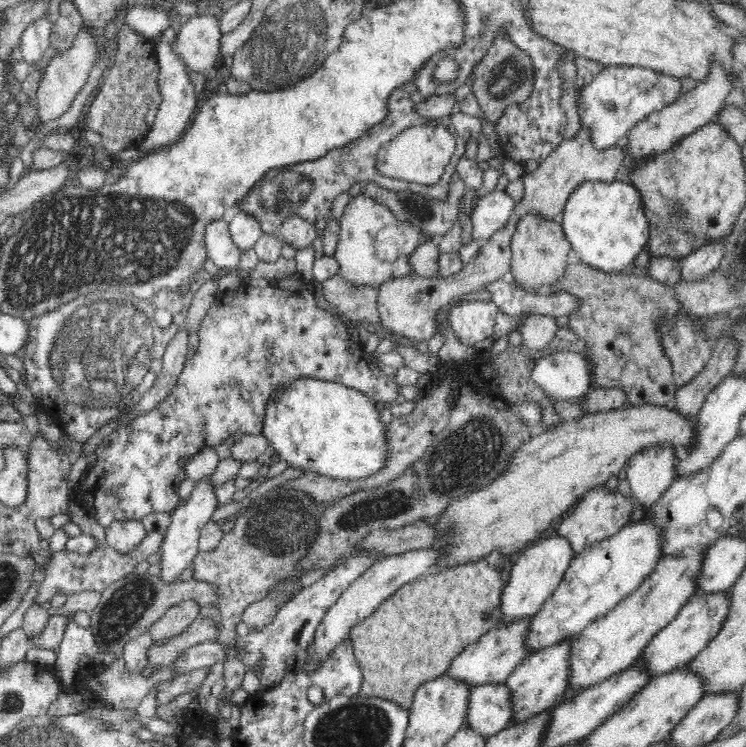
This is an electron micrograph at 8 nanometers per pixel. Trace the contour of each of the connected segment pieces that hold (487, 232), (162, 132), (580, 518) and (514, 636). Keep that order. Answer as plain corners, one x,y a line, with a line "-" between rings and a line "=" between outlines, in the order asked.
494,190
478,198
471,212
473,238
490,238
506,224
514,207
514,200
506,191
=
159,43
156,49
155,60
159,68
157,85
161,92
162,102
153,125
149,127
148,134
137,147
141,154
154,152
178,142
187,131
188,122
192,118
195,107
200,105
194,96
194,87
188,77
187,66
172,51
172,44
=
604,485
596,487
585,493
572,507
567,518
562,520
557,527
557,534
571,544
574,554
580,553
591,544
616,534
624,525
628,524
635,504
636,502
632,498
624,497
618,492
618,489
608,491
=
528,616
510,625
496,625
483,634
478,642
468,645
459,655
456,655
448,670
444,672
444,676
472,687
502,684
526,658
527,646
524,645
524,638
526,638
527,626
531,618
532,616

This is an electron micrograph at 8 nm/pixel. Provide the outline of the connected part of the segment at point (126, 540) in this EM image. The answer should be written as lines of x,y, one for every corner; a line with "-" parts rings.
120,521
105,530
105,544
120,553
129,553
147,535
141,521

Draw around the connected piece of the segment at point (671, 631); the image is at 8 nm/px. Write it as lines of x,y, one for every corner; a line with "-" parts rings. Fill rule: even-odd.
728,591
706,594
706,596
697,593
692,595
677,615
649,640
638,656
636,665
652,677
660,677
660,674
684,667
684,664
690,662
707,645
707,642
716,636
724,618
727,617
727,610

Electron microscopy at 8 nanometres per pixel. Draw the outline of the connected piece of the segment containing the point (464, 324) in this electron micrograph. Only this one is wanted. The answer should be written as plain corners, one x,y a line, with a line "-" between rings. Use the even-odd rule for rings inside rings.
464,301
447,312
447,322
456,338
466,346
474,346
493,334
499,308
493,301

